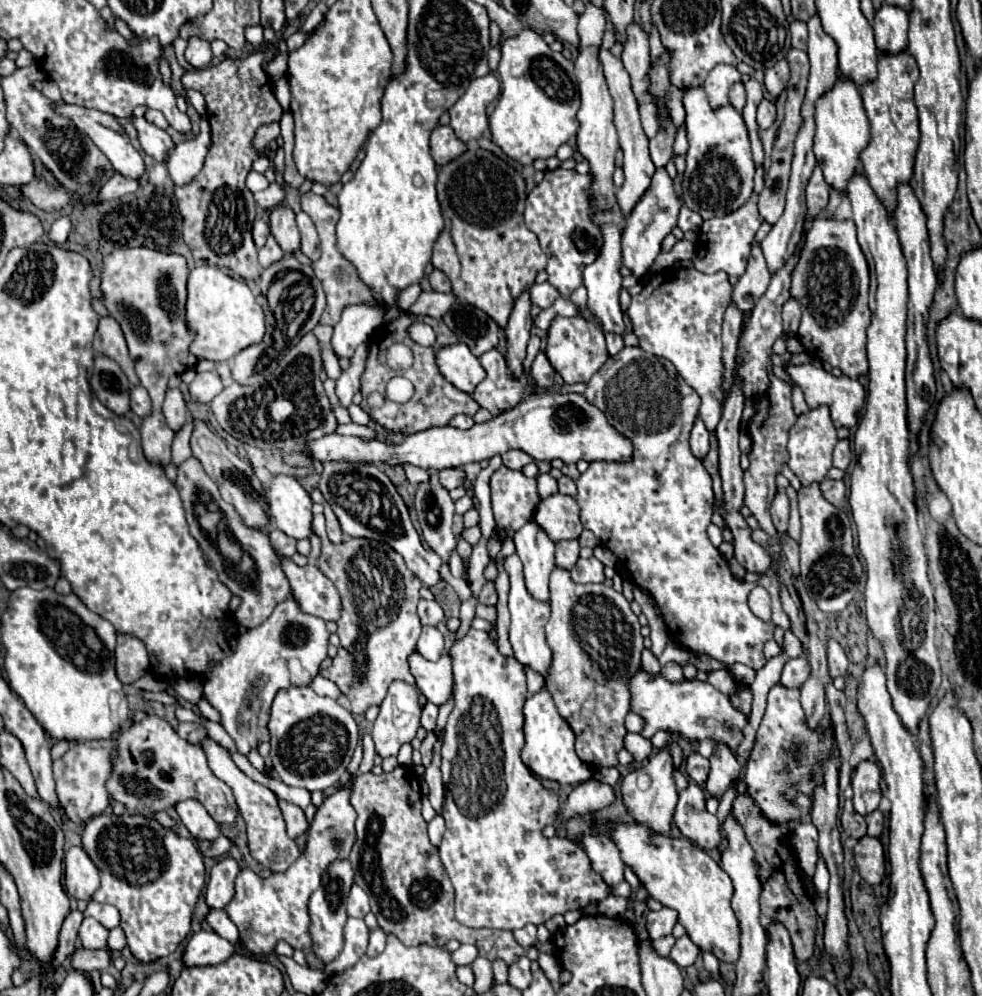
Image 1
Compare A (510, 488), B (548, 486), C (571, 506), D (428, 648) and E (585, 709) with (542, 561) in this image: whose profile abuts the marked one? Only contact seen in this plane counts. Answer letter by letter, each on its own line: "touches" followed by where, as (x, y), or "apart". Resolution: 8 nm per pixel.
A: touches (522, 525)
B: apart
C: touches (543, 531)
D: apart
E: touches (548, 584)

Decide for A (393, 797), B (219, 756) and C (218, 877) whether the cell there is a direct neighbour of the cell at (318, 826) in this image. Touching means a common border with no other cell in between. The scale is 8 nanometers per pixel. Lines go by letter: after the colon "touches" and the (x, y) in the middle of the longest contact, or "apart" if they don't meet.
A: touches (354, 821)
B: touches (289, 866)
C: touches (233, 890)

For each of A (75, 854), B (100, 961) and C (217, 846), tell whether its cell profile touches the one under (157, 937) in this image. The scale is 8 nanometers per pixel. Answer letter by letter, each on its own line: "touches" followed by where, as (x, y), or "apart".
A: touches (94, 866)
B: apart
C: touches (200, 851)

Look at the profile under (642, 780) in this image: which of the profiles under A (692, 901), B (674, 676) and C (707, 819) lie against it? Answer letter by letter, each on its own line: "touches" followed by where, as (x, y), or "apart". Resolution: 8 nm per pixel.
A: touches (650, 828)
B: apart
C: touches (674, 807)

